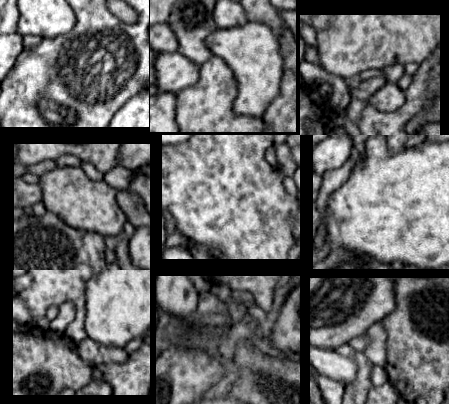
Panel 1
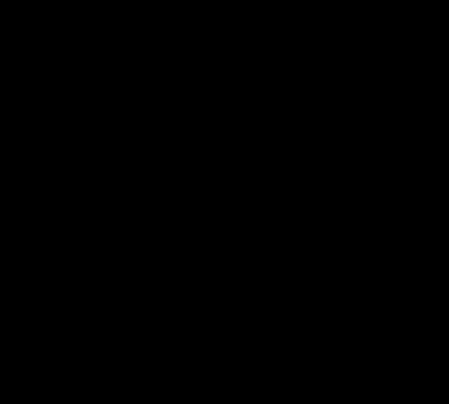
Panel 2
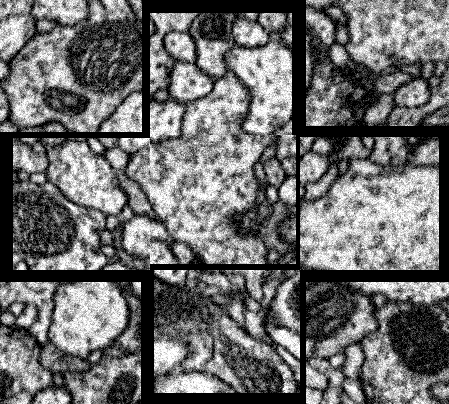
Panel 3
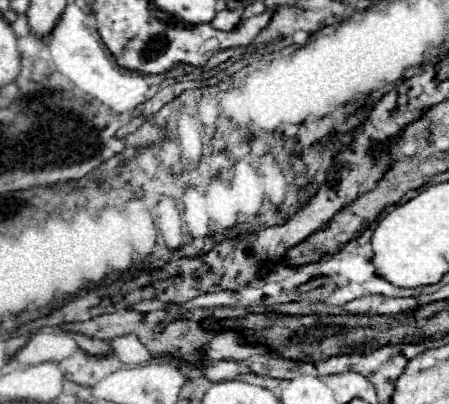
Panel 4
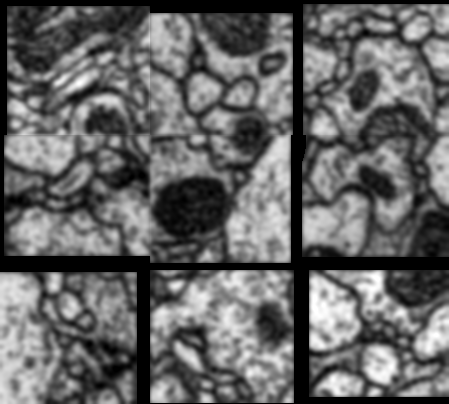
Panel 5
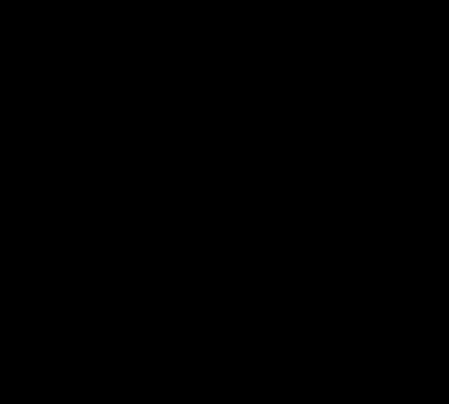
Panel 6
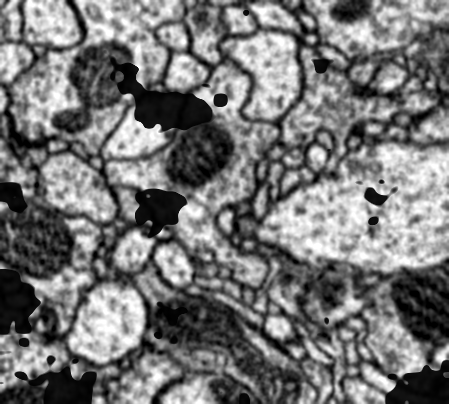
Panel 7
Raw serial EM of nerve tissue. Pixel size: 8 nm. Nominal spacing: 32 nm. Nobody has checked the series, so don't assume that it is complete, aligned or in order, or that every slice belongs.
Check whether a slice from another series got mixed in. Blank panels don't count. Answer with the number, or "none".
4

